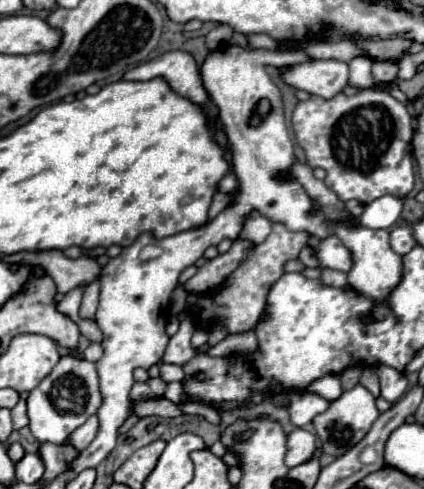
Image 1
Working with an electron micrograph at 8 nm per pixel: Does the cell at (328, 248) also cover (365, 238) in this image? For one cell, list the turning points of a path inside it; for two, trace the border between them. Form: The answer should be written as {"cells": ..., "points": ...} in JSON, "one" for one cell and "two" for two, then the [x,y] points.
{"cells":"two","points":[[333,233],[337,235],[337,237],[339,237],[341,241],[343,241],[343,243],[351,250],[351,253],[353,254],[353,268],[347,274]]}

